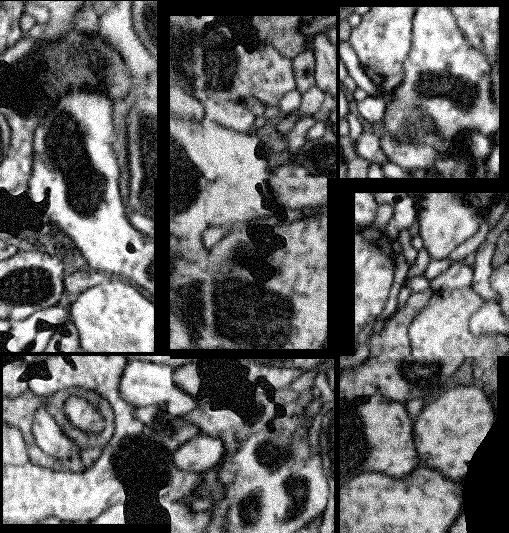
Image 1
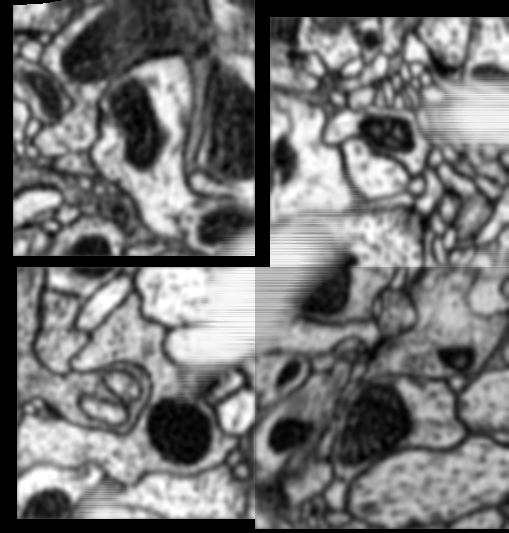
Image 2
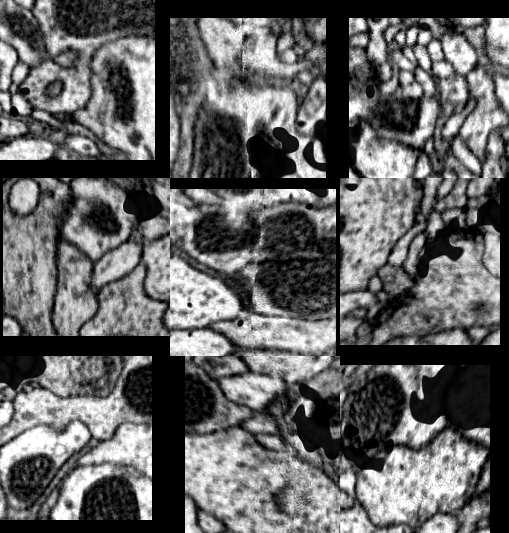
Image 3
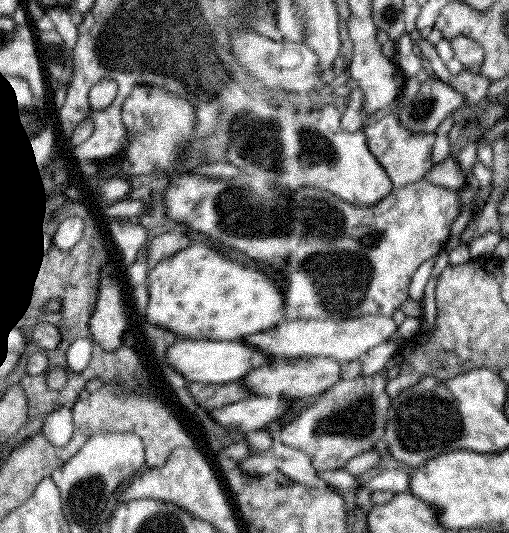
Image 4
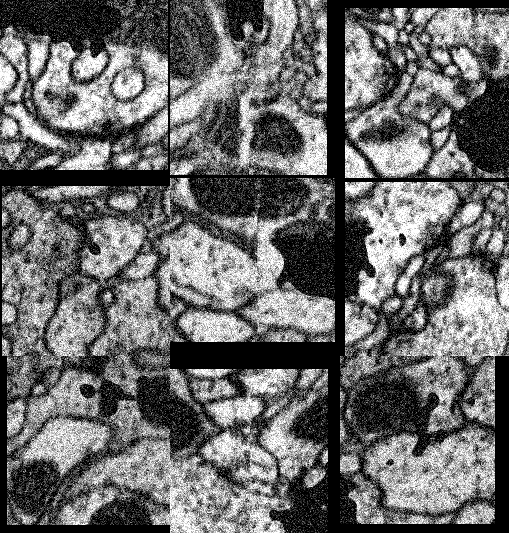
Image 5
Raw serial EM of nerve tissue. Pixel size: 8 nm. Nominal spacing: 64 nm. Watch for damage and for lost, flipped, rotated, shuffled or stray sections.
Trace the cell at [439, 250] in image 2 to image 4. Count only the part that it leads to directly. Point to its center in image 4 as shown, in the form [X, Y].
[460, 254]

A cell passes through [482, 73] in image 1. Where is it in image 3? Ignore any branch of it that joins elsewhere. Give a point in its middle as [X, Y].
[507, 42]

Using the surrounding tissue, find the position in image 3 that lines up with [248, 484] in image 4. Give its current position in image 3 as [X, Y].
[266, 460]

